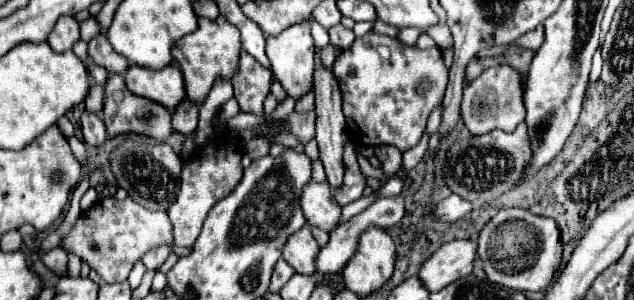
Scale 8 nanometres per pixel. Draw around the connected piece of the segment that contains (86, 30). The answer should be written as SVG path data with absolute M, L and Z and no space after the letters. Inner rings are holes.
M93 17L81 21L79 27L81 27L81 39L83 39L83 41L89 41L91 37L95 37L95 35L101 33L101 31L99 31L99 25L97 25L97 21L95 21Z

